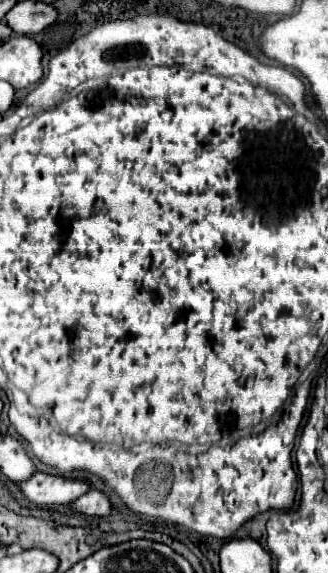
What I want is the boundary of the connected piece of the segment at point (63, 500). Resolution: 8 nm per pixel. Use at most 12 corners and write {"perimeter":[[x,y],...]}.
{"perimeter":[[35,472],[17,486],[39,508],[65,506],[89,490],[83,480]]}

